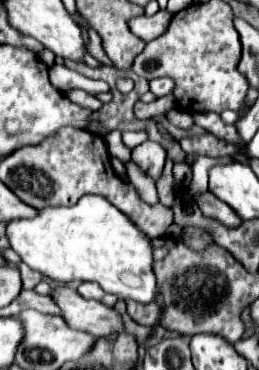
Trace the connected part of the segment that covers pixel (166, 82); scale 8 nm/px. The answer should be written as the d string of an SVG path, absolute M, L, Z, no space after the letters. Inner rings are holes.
M168 77L150 79L150 93L154 93L156 97L164 97L170 91L172 91L172 79L168 79Z

